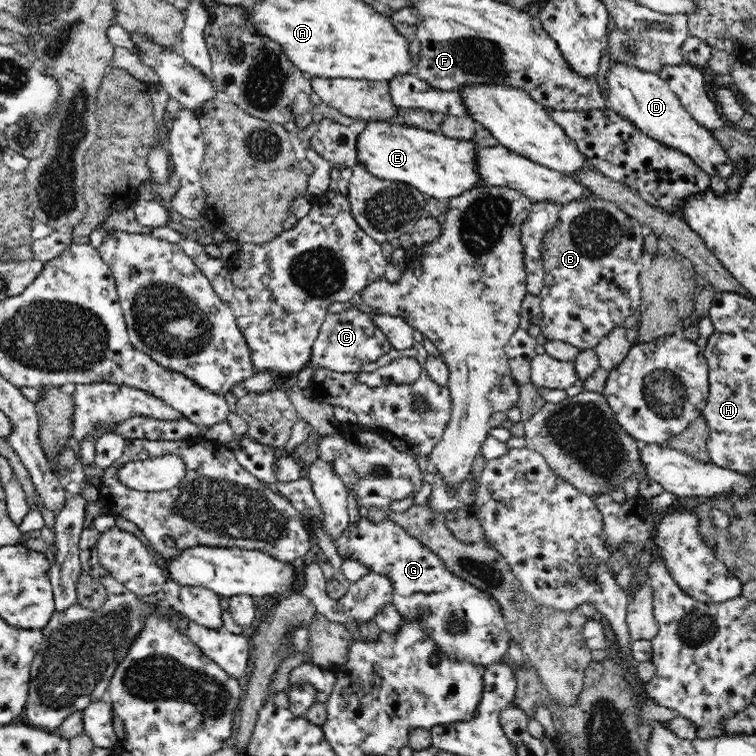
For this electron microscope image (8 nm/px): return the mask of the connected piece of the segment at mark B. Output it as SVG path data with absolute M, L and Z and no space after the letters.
M596 197L592 200L582 200L582 202L568 203L561 208L557 224L546 232L542 244L542 261L543 261L543 289L539 292L541 312L543 321L539 324L541 333L546 340L559 340L560 342L568 342L572 346L576 346L579 350L593 349L610 331L616 327L622 327L622 322L636 314L637 309L641 305L641 272L642 254L644 248L642 247L644 234L642 234L642 224L636 219L630 218L622 210L618 209L616 204L612 204L602 198Z

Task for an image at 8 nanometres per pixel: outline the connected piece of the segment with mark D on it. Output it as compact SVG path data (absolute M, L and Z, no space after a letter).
M628 63L609 66L607 74L607 108L628 119L644 136L656 140L664 147L682 153L708 176L718 176L726 181L734 174L732 159L718 140L684 108L669 84L656 73L638 70Z

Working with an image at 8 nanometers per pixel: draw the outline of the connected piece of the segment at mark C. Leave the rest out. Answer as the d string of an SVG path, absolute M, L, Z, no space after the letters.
M346 309L340 313L327 313L320 332L314 341L311 361L298 372L297 385L303 389L311 384L314 368L328 368L334 372L359 372L365 364L384 356L392 348L389 337L373 323L371 314Z

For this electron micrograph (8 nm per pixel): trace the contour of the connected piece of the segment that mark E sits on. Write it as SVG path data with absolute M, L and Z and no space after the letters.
M388 120L365 122L358 136L358 163L380 180L405 182L439 201L486 186L478 170L478 148L472 140L460 141L422 128L389 124Z

